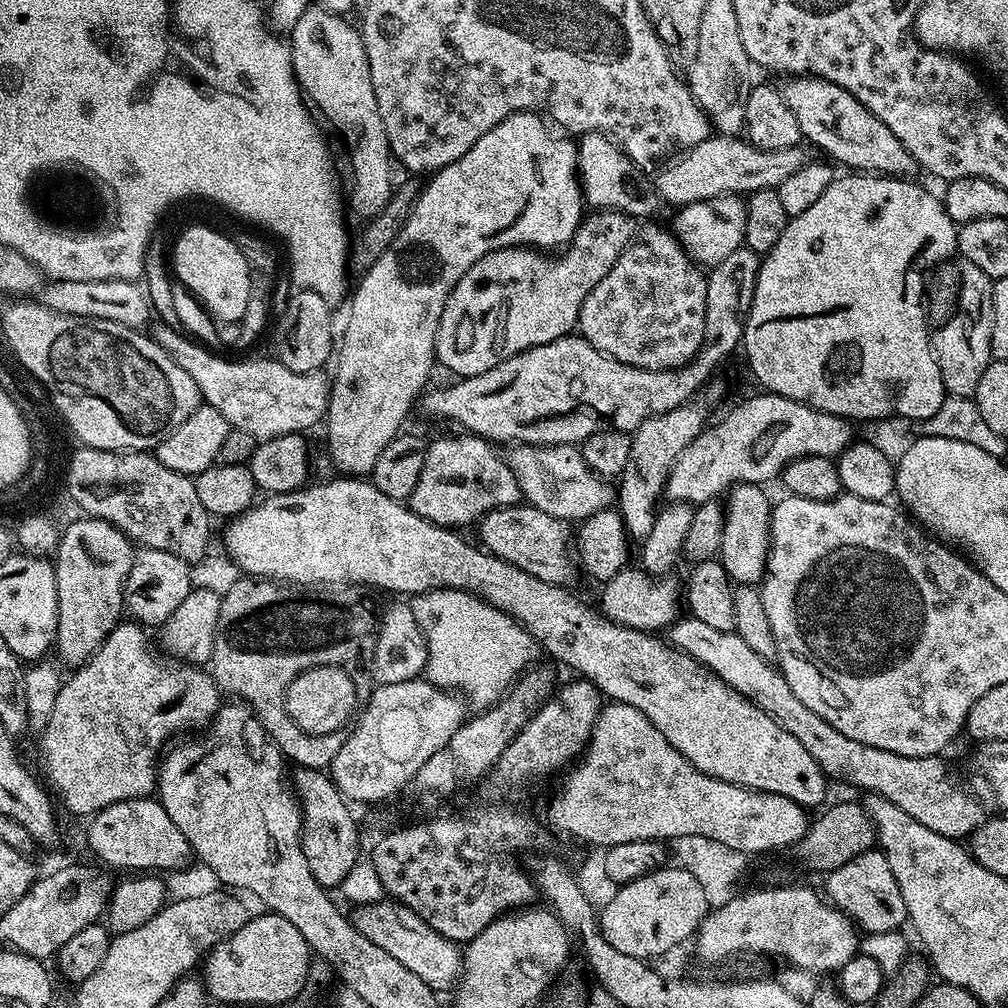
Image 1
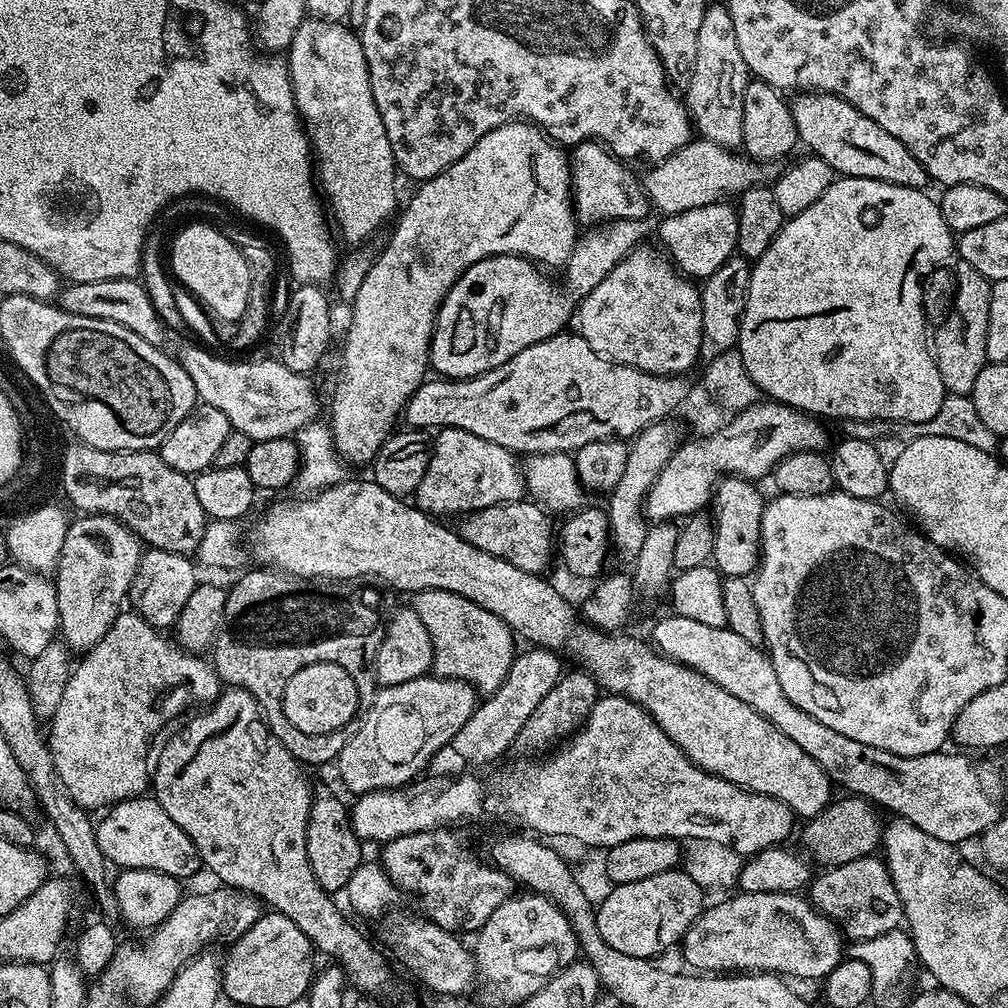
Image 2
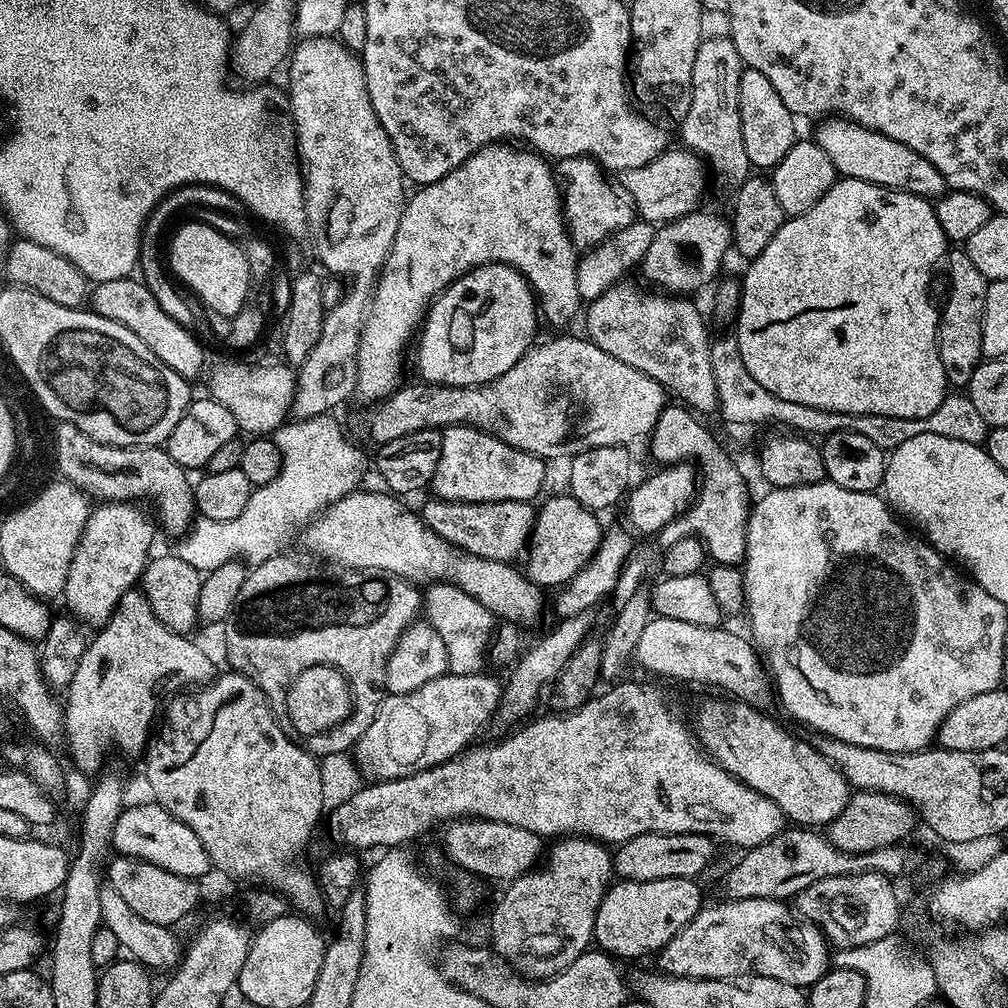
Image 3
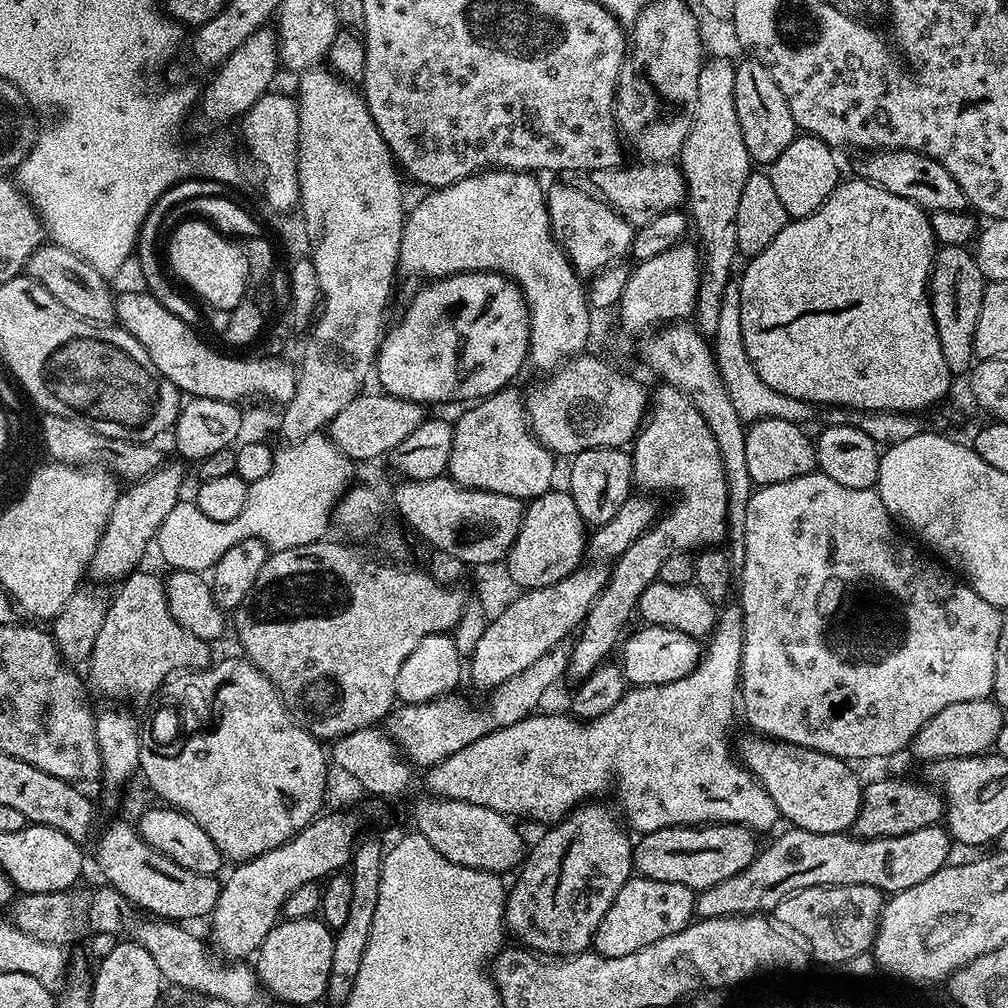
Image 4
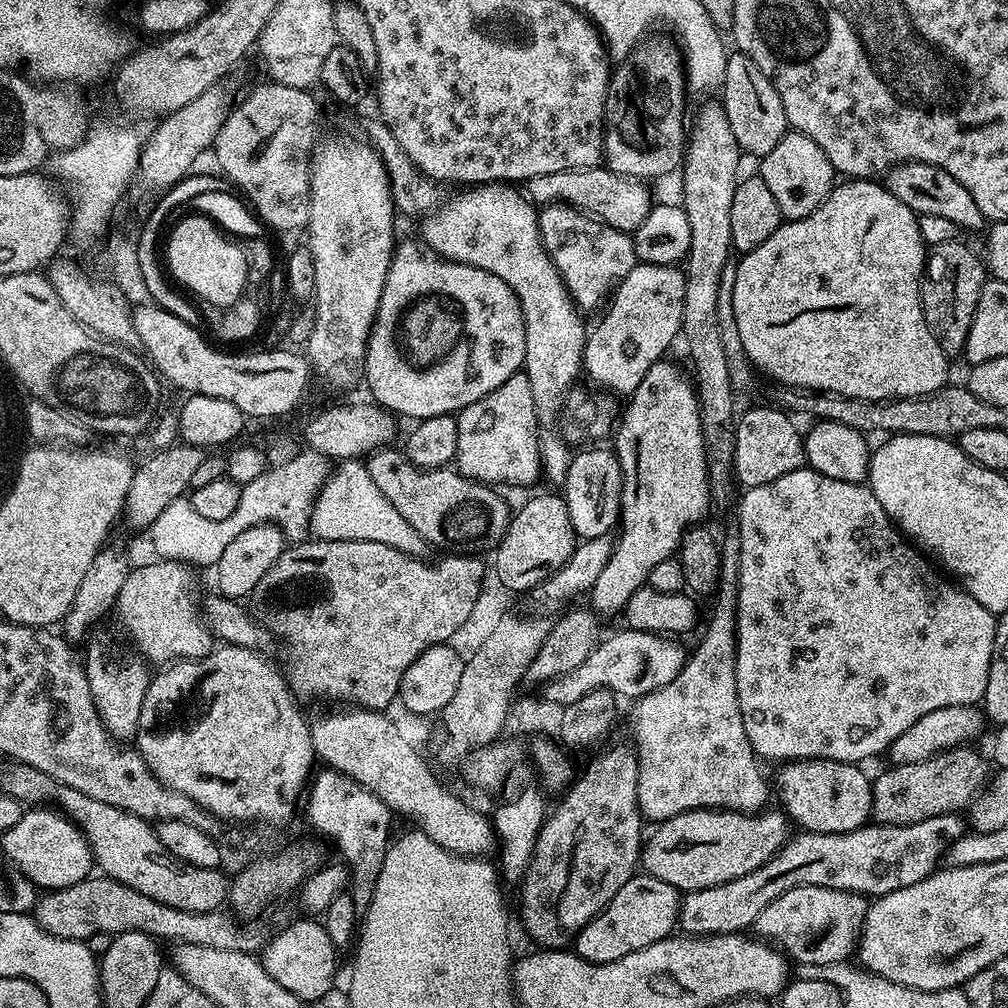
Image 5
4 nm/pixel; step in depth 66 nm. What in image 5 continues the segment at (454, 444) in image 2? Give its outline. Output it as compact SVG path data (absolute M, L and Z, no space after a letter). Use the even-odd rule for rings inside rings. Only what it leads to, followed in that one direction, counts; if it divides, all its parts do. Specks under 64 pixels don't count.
M523 370L514 373L498 390L486 394L478 402L466 406L456 416L458 422L458 450L455 467L463 476L479 480L481 484L501 486L500 484L532 484L541 479L540 437L534 410L534 394L530 394L530 382Z

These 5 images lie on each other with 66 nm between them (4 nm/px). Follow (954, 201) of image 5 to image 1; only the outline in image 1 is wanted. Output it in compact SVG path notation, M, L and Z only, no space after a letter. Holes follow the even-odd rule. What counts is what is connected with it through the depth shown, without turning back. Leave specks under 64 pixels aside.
M800 74L789 79L782 95L786 106L790 106L790 114L798 118L801 137L809 140L818 148L837 156L844 164L850 164L854 170L873 170L878 174L908 174L911 168L917 167L916 159L909 154L890 134L888 127L878 119L854 94L842 90L834 82L824 80L820 76Z

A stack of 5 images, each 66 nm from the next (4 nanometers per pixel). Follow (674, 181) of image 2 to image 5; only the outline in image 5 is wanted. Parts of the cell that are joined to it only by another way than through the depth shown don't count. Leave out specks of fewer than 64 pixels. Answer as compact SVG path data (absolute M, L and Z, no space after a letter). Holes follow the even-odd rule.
M601 166L535 176L526 182L526 195L537 206L569 204L571 208L585 212L594 220L601 220L603 224L614 230L634 234L640 229L646 214L650 214L654 206L652 192L648 188L651 187L643 180L618 176L607 166Z

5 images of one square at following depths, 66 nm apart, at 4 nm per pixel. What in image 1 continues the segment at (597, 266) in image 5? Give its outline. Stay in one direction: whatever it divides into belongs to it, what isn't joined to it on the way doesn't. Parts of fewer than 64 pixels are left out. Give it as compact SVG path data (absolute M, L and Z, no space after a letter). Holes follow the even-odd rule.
M585 132L578 140L578 174L582 179L582 196L589 205L599 209L615 208L633 218L648 218L651 212L662 208L659 195L654 194L651 179L643 176L641 169L628 153L607 132Z

